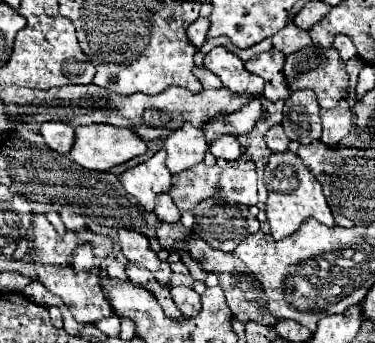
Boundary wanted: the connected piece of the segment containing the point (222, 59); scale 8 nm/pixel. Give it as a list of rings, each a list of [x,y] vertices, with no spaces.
[[[216,46],[204,56],[204,68],[214,72],[234,94],[260,94],[264,90],[262,78],[250,74],[244,62],[224,46]]]

